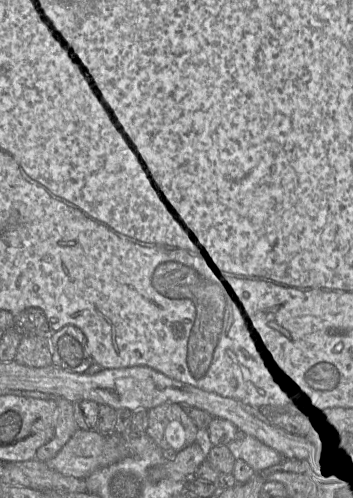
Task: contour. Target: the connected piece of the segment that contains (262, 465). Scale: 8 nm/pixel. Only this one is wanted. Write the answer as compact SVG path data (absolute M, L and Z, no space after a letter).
M239 433L226 447L236 460L245 461L256 473L284 460L284 457L274 449L244 433Z

